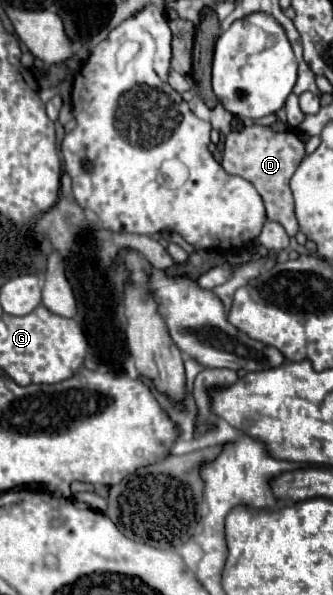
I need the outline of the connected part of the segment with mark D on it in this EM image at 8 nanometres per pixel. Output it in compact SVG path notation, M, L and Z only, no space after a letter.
M253 125L253 127L245 127L239 133L233 131L227 135L225 153L221 161L223 169L229 175L239 175L255 185L255 189L259 191L265 203L267 221L275 221L283 225L289 235L295 235L299 231L295 211L293 211L293 195L289 189L289 179L293 177L295 169L303 161L303 151L305 151L305 145L299 135L291 131L279 133L279 131L271 131L269 127Z

